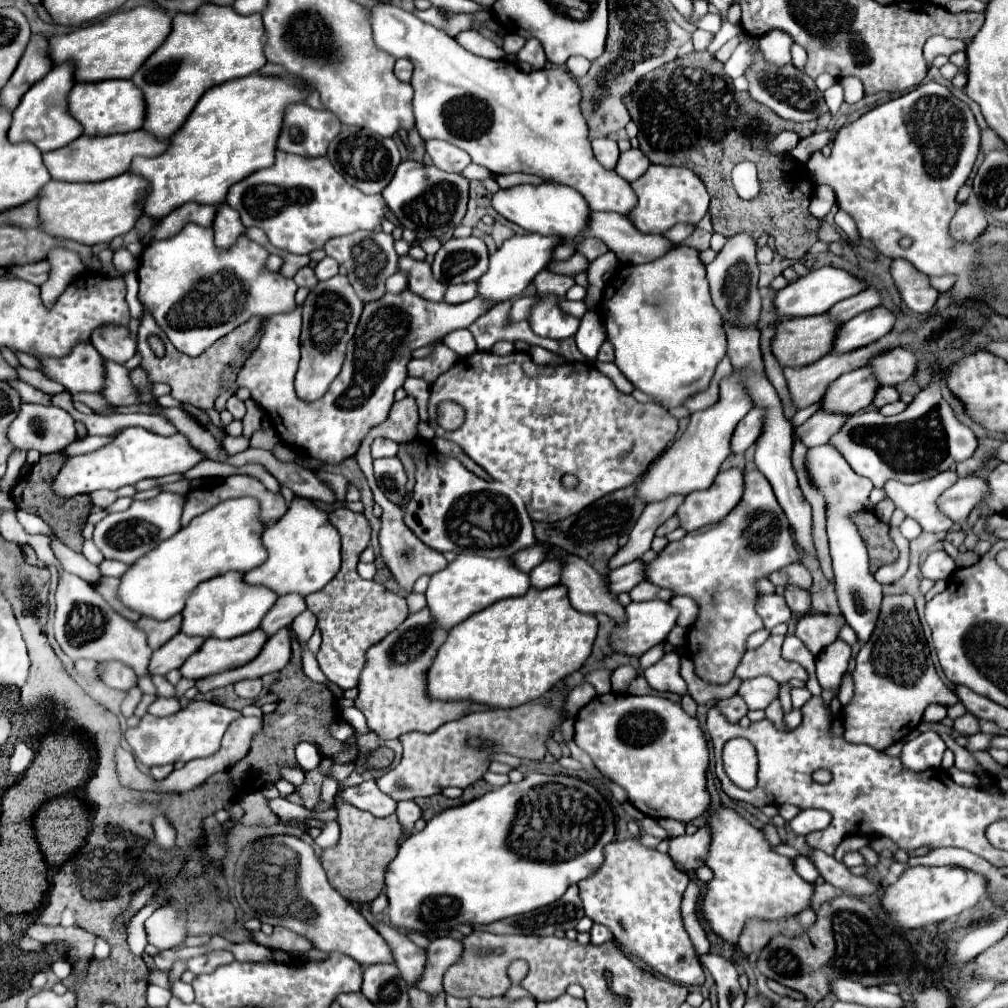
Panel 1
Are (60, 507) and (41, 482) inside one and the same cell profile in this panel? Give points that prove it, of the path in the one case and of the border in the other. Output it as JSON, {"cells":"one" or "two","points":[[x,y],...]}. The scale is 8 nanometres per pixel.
{"cells":"one","points":[[48,495]]}

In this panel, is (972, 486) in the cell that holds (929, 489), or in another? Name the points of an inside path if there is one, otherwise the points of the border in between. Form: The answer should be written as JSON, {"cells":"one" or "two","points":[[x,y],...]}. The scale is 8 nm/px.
{"cells":"two","points":[[953,523],[951,518],[948,518],[943,512],[938,510],[936,500],[948,488],[951,488],[959,478]]}

